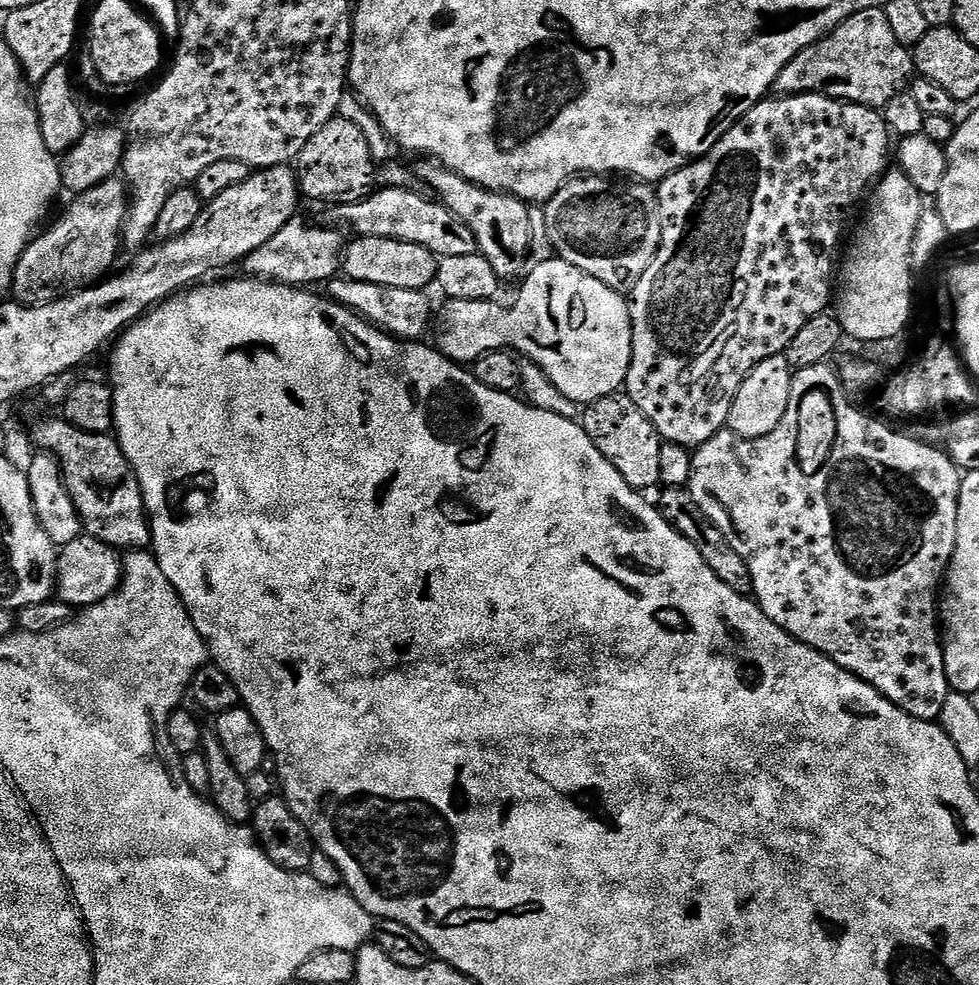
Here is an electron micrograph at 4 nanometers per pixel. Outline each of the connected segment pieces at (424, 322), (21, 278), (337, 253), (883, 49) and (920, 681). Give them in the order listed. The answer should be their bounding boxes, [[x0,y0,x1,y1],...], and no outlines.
[[327,278,434,340],[12,178,130,304],[243,216,346,288],[774,8,914,110],[688,363,962,721]]

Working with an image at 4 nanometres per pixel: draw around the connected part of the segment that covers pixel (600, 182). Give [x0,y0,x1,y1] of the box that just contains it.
[543,174,662,294]

